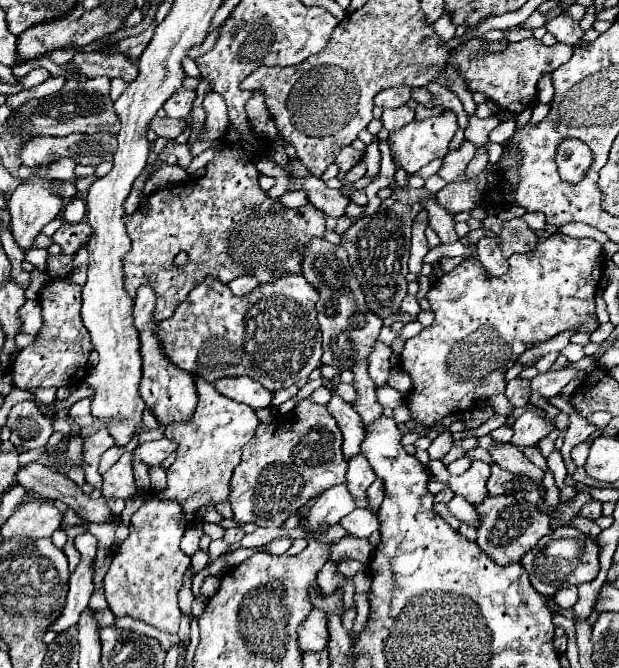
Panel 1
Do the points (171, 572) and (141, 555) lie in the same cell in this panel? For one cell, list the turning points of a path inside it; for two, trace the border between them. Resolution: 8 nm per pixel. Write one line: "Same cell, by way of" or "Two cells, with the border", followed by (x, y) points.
Same cell, by way of (156, 566)

